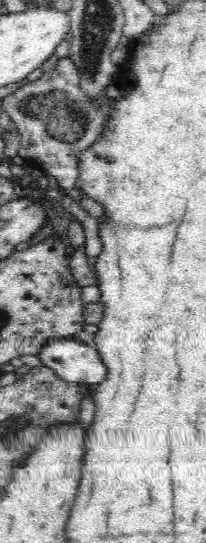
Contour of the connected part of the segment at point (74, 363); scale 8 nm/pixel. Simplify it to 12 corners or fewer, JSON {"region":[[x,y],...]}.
{"region":[[74,336],[50,338],[36,357],[60,380],[100,384],[106,365]]}

